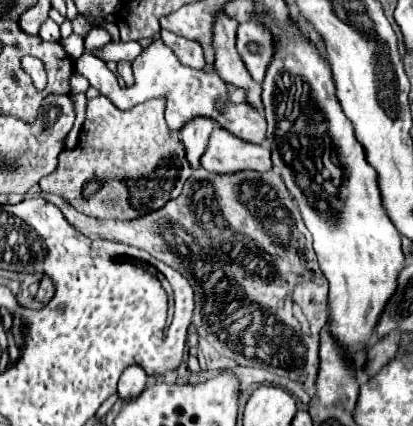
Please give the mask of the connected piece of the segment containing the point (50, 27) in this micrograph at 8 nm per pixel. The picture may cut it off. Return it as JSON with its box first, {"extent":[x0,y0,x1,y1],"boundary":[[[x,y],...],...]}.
{"extent":[40,20,60,42],"boundary":[[[46,20],[40,28],[40,38],[48,42],[58,42],[60,40],[60,26],[54,20]]]}

